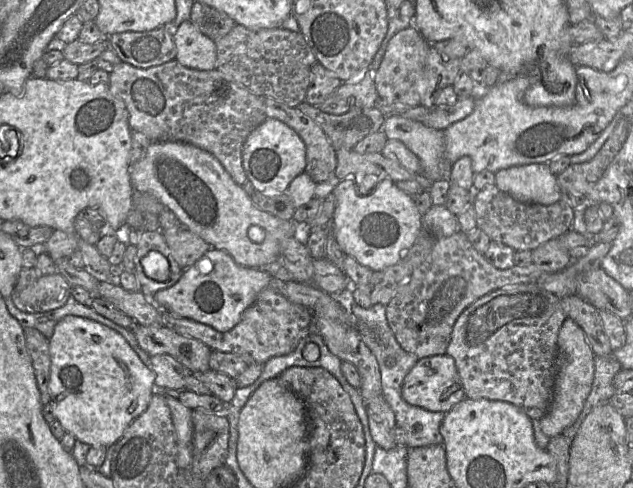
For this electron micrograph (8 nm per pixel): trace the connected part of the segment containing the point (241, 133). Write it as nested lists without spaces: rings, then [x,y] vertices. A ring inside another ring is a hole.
[[[176,59],[148,69],[120,62],[109,73],[109,76],[109,89],[125,104],[131,130],[144,133],[152,142],[184,142],[211,153],[239,185],[244,185],[248,181],[243,168],[243,145],[249,134],[269,118],[282,121],[301,137],[306,147],[305,172],[316,183],[326,181],[336,168],[336,150],[324,131],[312,119],[299,111],[297,107],[289,107],[270,97],[254,95],[249,90],[228,80],[217,69],[206,71],[191,69],[181,65]]]

